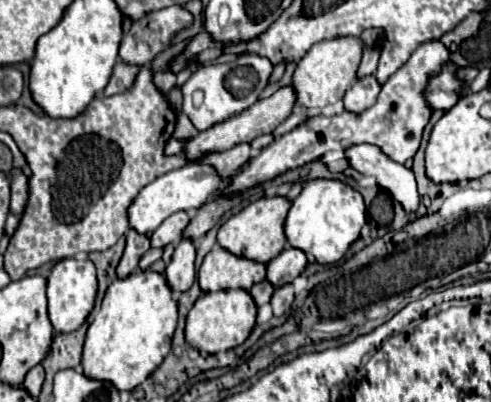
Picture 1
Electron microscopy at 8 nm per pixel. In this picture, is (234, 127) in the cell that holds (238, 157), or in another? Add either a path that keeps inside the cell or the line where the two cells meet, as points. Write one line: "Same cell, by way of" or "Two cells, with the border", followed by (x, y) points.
Two cells, with the border (196, 161), (198, 159), (201, 159), (205, 154), (208, 154), (209, 152), (229, 151), (229, 148), (234, 148), (237, 144), (250, 143)

